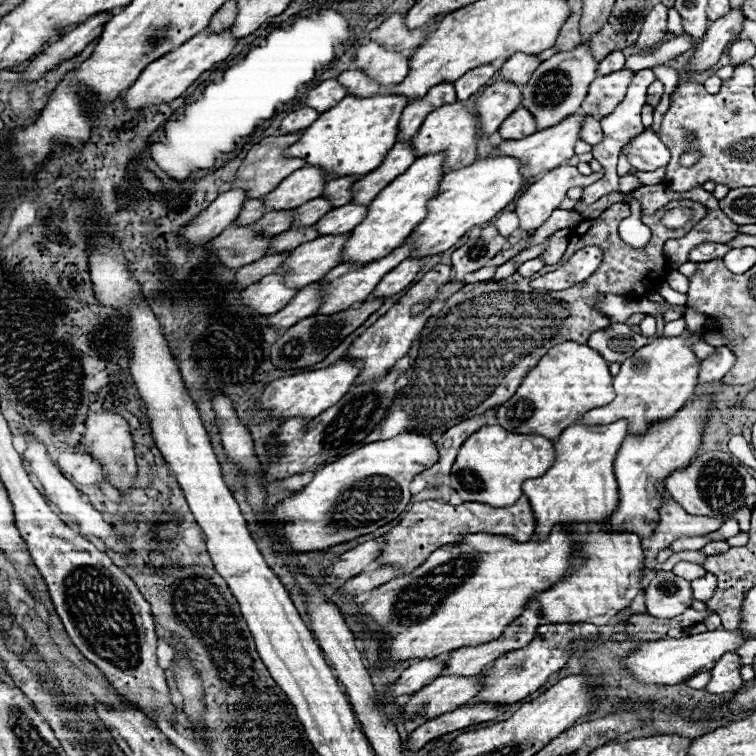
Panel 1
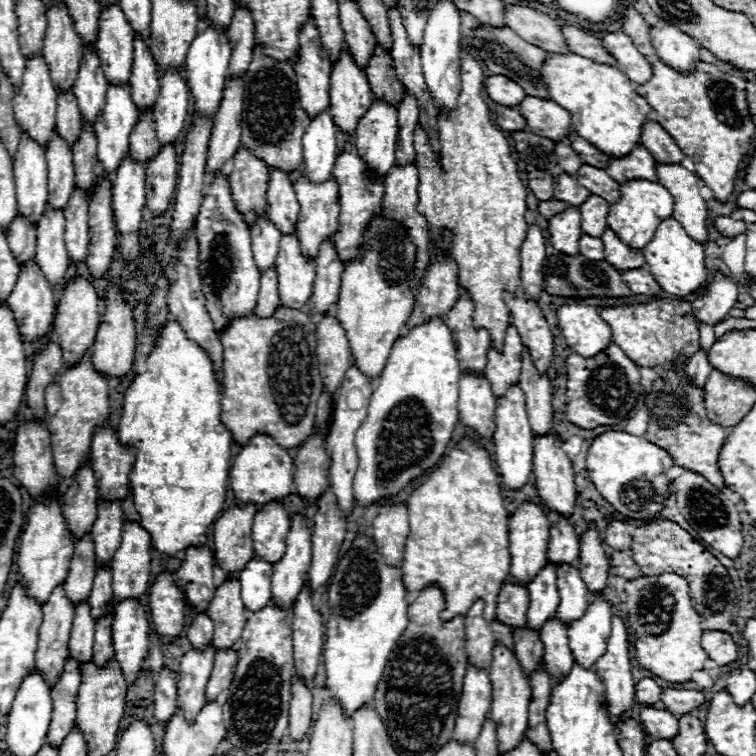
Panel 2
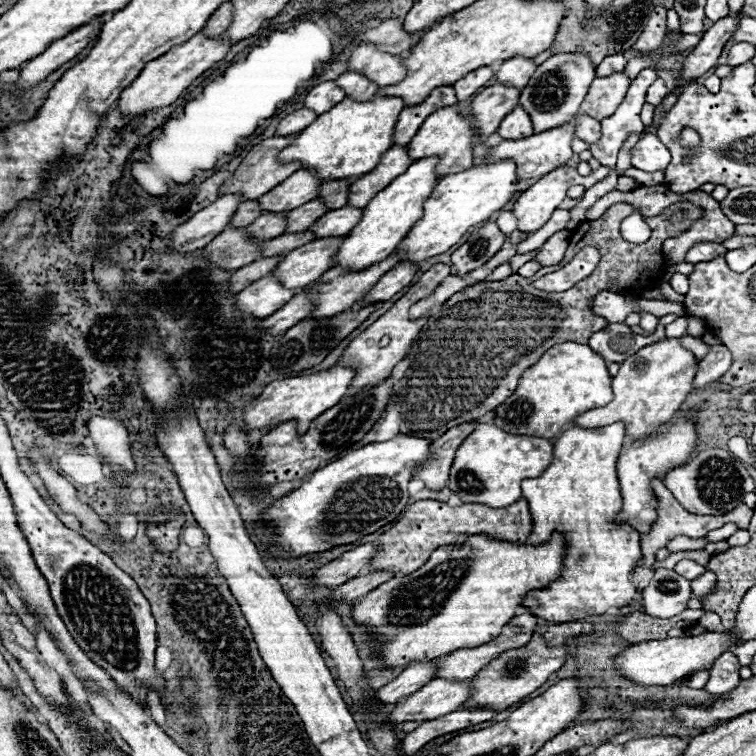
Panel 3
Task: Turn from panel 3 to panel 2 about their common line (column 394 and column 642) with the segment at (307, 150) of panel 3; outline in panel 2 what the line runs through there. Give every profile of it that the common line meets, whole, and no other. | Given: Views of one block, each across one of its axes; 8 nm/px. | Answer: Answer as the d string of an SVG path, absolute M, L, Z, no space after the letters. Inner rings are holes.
M548 52L540 70L550 100L554 100L570 112L574 124L572 130L580 132L584 140L592 140L596 148L604 148L604 152L608 152L610 156L624 156L636 144L640 144L642 124L652 114L652 108L642 96L634 92L634 86L624 76L624 72L572 52Z

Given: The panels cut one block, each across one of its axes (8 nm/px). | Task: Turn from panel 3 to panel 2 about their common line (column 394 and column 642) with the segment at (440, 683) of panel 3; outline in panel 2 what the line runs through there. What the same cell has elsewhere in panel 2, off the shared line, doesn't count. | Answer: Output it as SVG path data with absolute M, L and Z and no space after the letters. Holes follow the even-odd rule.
M646 706L640 710L640 718L638 718L644 726L644 730L652 736L652 738L672 738L678 734L678 720L676 716L672 716L666 710L660 710L656 706Z

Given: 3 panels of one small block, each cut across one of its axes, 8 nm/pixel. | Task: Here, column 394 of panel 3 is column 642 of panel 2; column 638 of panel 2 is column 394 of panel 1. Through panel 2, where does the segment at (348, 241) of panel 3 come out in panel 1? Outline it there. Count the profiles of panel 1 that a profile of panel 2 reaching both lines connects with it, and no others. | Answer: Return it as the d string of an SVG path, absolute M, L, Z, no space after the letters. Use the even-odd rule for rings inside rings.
M428 154L422 158L416 158L414 164L394 178L370 204L368 204L368 216L352 230L348 242L342 248L342 260L350 264L370 264L372 260L380 260L388 256L394 248L398 248L410 232L420 224L426 216L426 202L436 196L438 184L442 180L442 162L444 154Z

